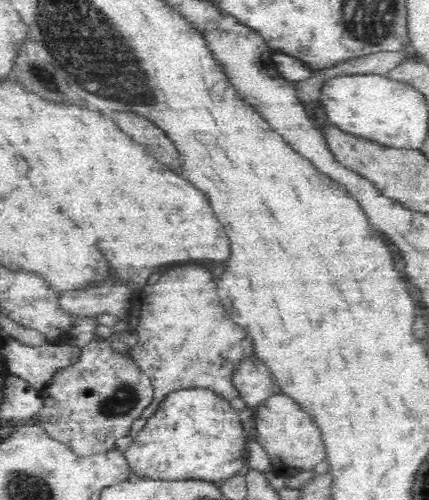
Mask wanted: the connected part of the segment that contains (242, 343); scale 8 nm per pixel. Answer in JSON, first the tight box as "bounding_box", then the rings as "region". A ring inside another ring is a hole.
{"bounding_box":[127,267,254,419],"region":[[[179,267],[173,271],[167,271],[159,283],[145,285],[137,295],[130,296],[132,300],[129,319],[127,319],[129,331],[138,337],[138,342],[127,351],[130,359],[142,373],[151,378],[154,387],[154,399],[151,405],[143,411],[145,419],[149,419],[157,413],[159,405],[165,401],[169,393],[183,389],[205,389],[217,394],[218,397],[231,402],[240,397],[234,389],[230,375],[239,367],[239,361],[243,357],[254,354],[251,338],[245,335],[245,331],[233,323],[219,301],[217,287],[211,279],[211,273],[203,267]]]}

